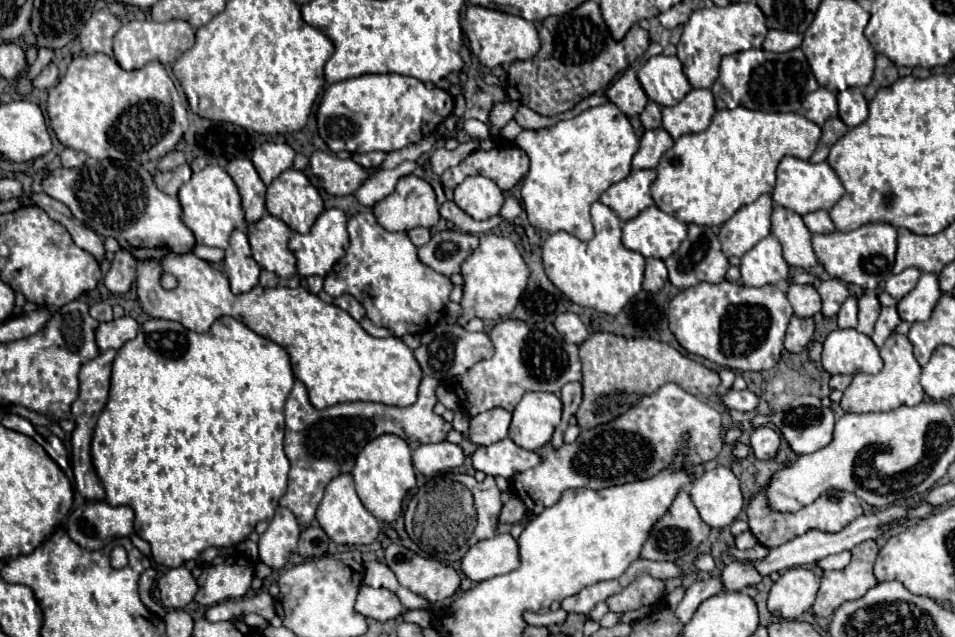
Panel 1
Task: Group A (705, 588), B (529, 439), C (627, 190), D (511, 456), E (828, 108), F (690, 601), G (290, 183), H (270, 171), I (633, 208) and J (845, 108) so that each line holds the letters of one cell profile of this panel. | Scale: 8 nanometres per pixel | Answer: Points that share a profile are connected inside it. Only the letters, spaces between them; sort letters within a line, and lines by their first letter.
A F
B
C I
D
E
G
H
J

